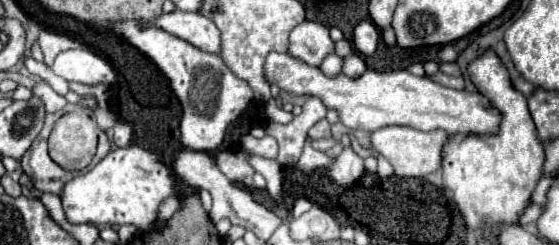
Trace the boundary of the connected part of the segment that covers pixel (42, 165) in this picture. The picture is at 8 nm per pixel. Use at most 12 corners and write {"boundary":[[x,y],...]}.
{"boundary":[[47,116],[41,134],[20,160],[39,192],[59,196],[75,172],[63,170],[47,152],[53,122]]}

